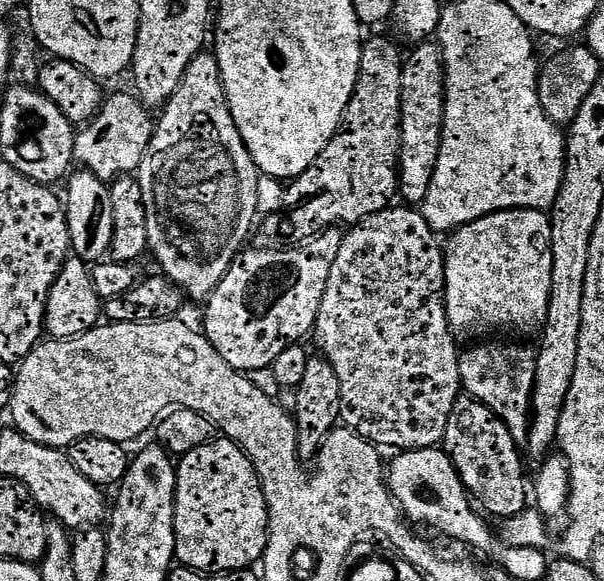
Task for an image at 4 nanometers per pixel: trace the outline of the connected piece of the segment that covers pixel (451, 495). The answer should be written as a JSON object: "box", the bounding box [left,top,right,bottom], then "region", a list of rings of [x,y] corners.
{"box":[386,448,498,550],"region":[[[429,448],[406,450],[395,456],[397,458],[387,467],[386,481],[395,501],[409,519],[412,517],[424,526],[433,526],[446,537],[457,538],[476,550],[488,550],[497,545],[498,538],[493,527],[491,530],[484,523],[485,515],[480,515],[472,507],[470,491],[448,453],[440,448]]]}

